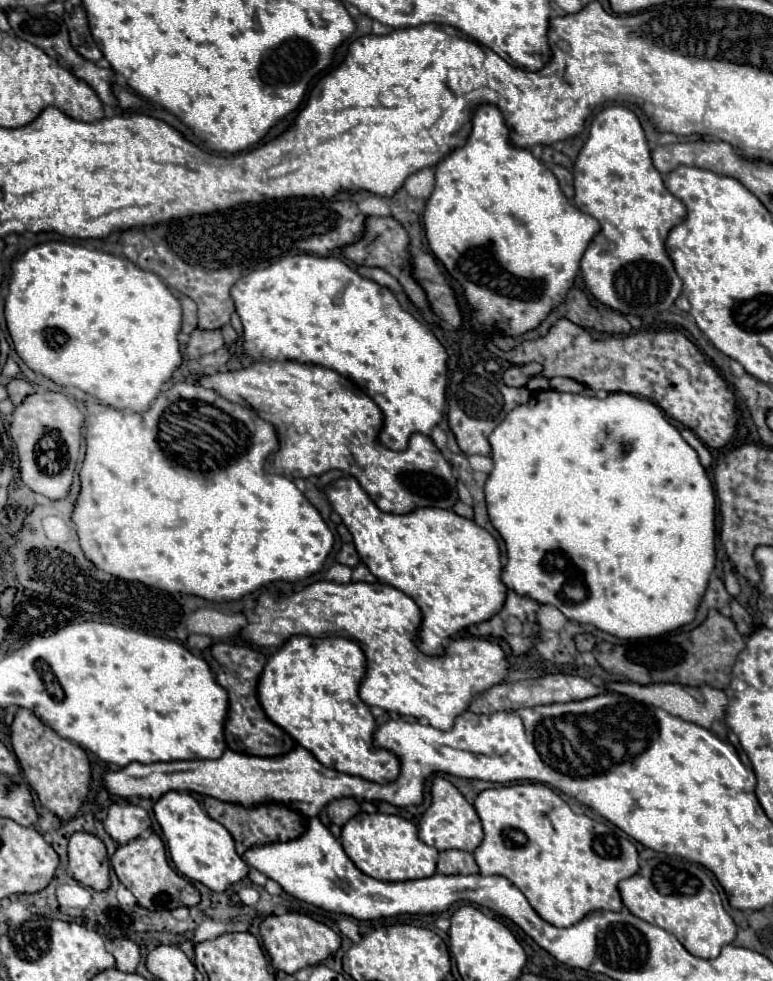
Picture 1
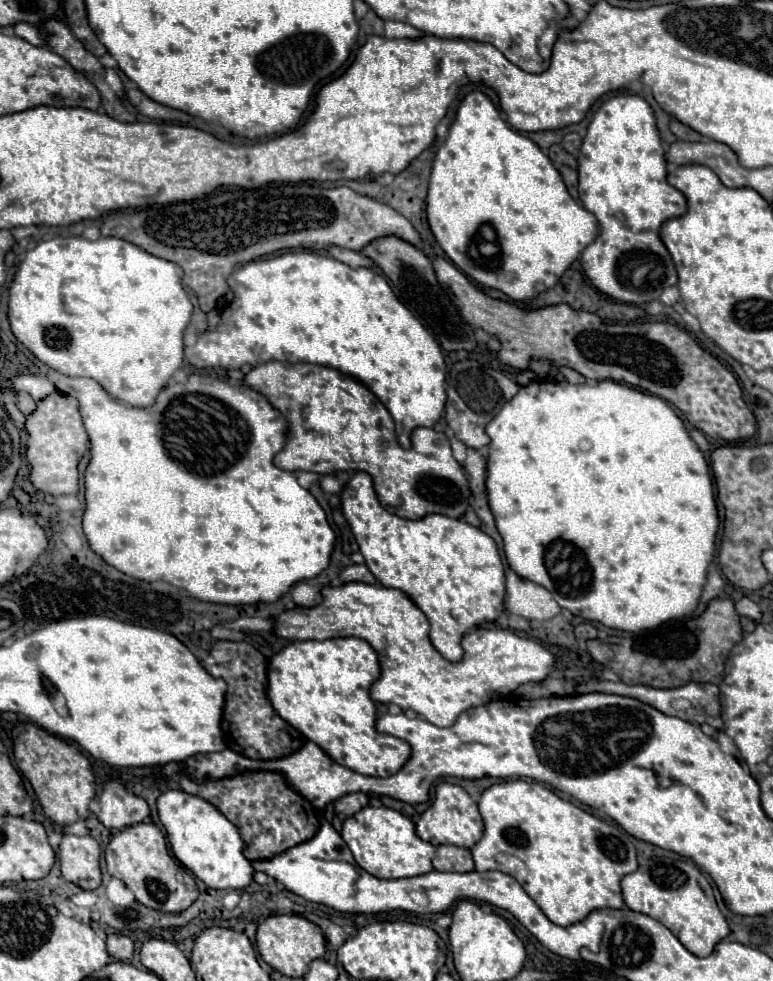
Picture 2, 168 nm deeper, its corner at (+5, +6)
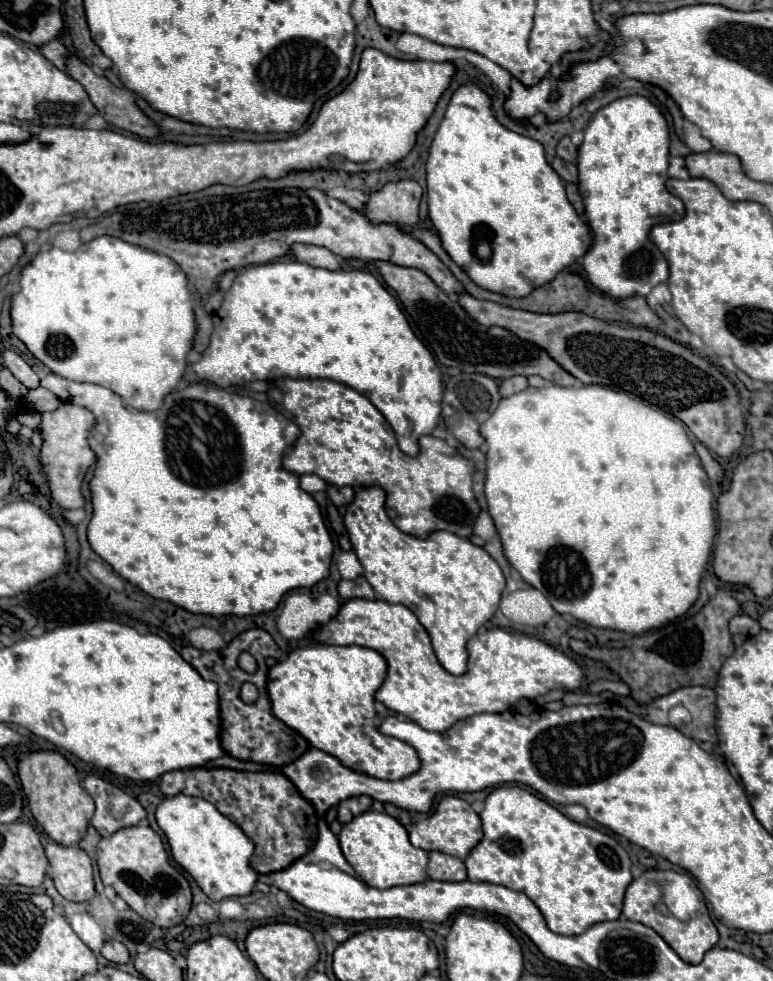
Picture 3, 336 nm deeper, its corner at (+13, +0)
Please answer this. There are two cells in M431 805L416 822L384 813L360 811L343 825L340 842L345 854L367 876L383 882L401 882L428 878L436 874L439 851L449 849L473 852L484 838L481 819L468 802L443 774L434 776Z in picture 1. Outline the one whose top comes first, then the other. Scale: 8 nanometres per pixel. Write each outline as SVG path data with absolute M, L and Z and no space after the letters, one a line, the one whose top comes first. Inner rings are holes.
M443 774L434 776L432 781L431 805L416 820L419 838L438 851L457 849L472 853L484 838L481 819L475 808L449 780L446 780Z
M360 811L343 825L340 842L345 854L367 876L383 882L401 882L428 878L436 874L439 851L422 842L417 822L401 815L368 814Z

